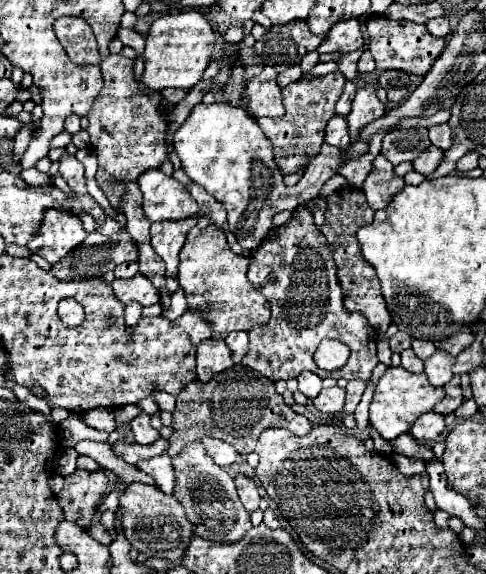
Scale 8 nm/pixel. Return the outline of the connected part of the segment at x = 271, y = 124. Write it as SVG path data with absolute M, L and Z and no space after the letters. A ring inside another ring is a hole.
M330 72L322 78L304 78L298 82L288 84L282 88L282 100L286 114L280 118L260 118L258 124L262 126L266 138L274 146L274 160L278 168L284 174L294 174L308 166L308 160L312 160L324 142L324 128L326 122L334 116L334 104L338 102L344 86L342 72Z

